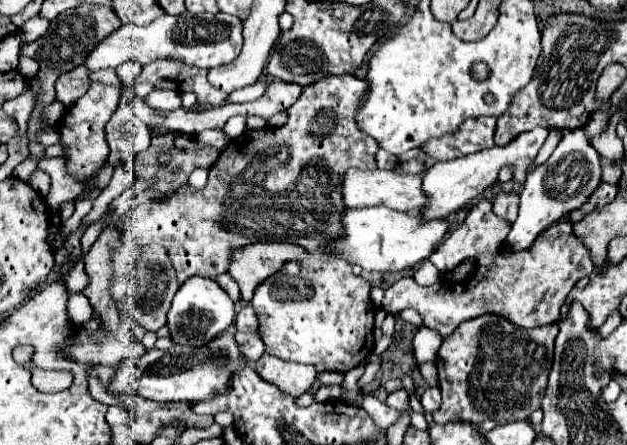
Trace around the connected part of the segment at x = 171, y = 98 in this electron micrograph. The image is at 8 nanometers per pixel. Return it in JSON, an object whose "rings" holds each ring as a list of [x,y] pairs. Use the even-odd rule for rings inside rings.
{"rings":[[[152,89],[150,95],[144,99],[148,105],[152,105],[152,109],[164,109],[164,111],[174,111],[174,109],[180,109],[182,107],[182,101],[180,101],[180,95],[176,91],[170,91],[170,89]],[[154,95],[154,99],[160,99],[160,103],[154,103],[150,101],[150,97]]]}

